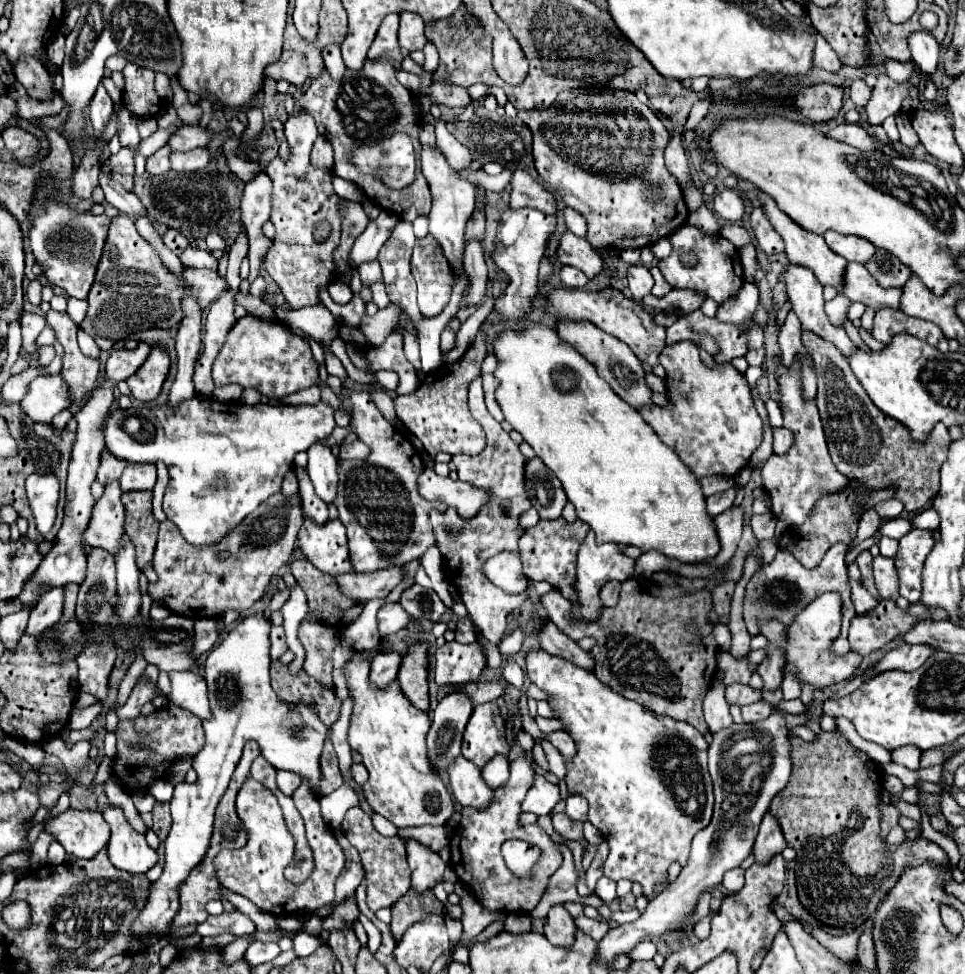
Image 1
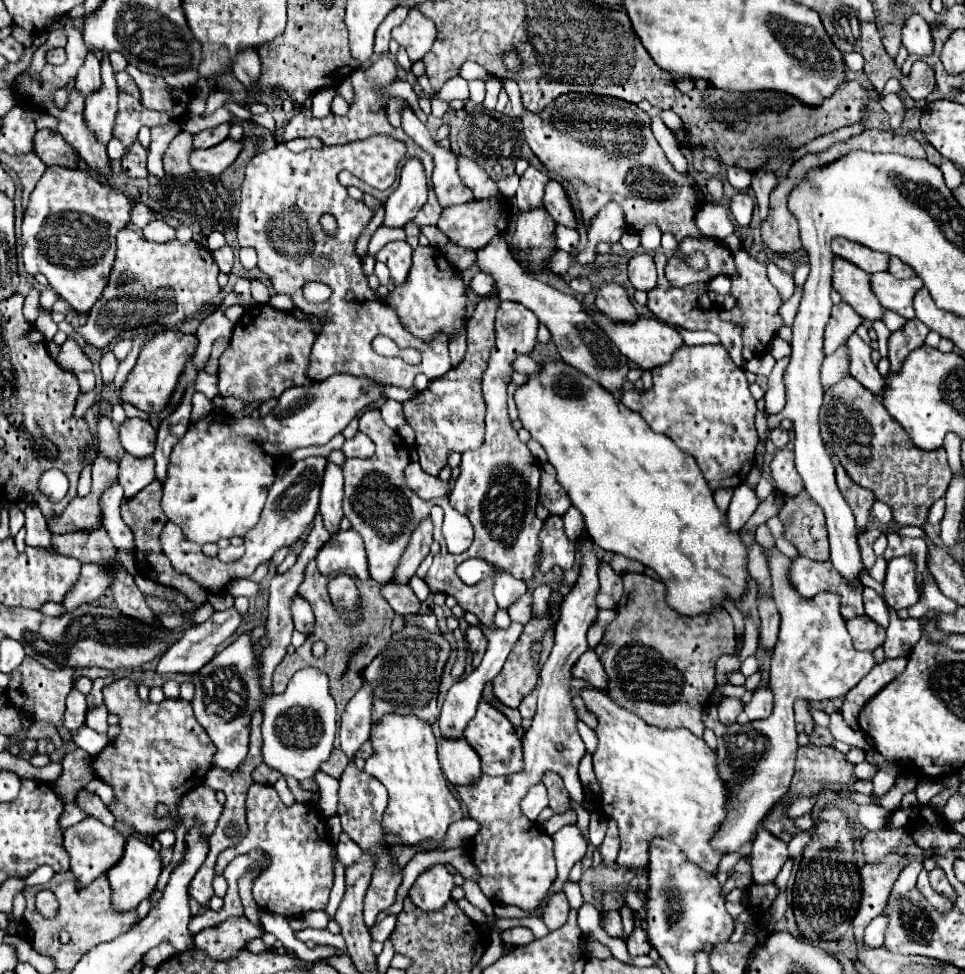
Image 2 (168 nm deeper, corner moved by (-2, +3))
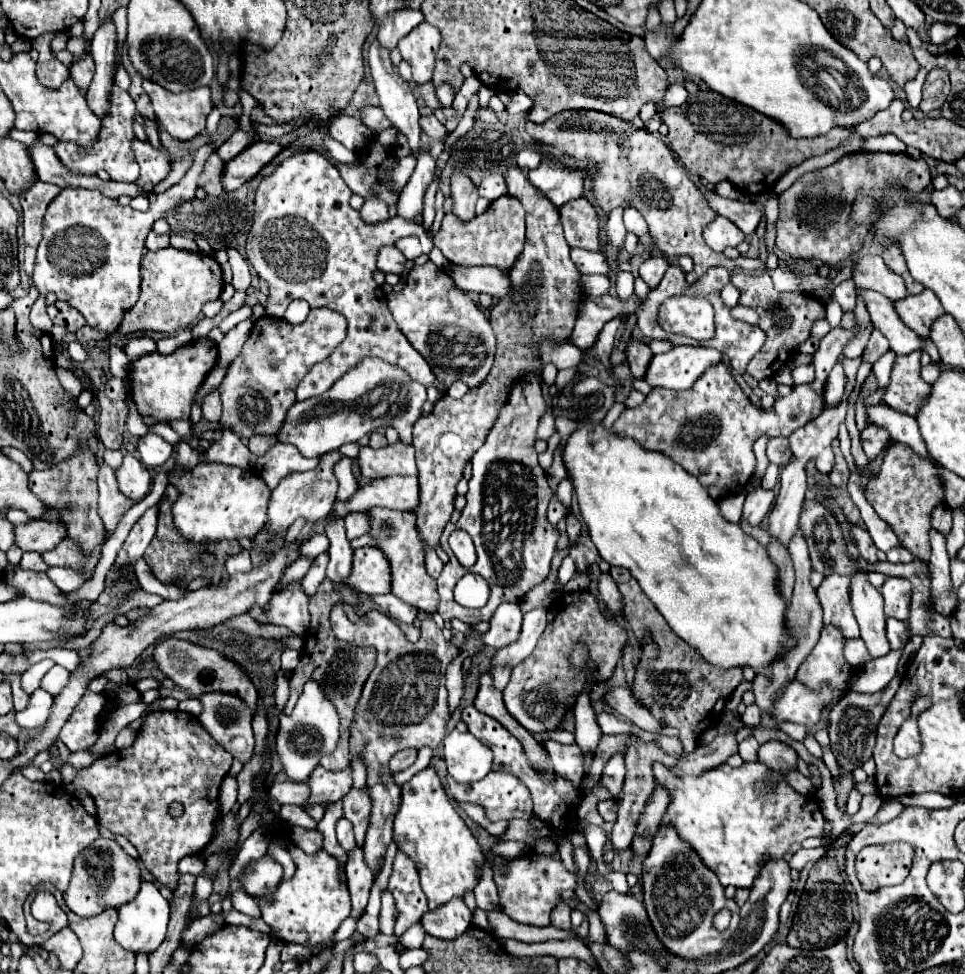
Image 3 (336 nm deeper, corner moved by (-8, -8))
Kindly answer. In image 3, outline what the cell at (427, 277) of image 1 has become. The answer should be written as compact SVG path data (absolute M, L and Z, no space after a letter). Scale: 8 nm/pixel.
M428 261L422 267L414 267L408 273L408 283L400 293L390 293L388 309L394 315L394 321L412 343L412 347L428 361L434 377L450 389L454 381L466 383L470 389L476 389L488 377L494 353L496 337L484 315L484 311L464 293L458 291L446 271Z

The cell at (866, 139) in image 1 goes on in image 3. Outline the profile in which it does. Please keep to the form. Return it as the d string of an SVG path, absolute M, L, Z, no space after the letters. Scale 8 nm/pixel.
M868 151L846 155L840 161L836 161L834 165L828 165L824 169L802 175L790 189L780 193L780 197L778 197L780 217L778 217L778 223L776 223L778 225L776 247L790 257L818 257L826 265L838 267L842 261L846 261L850 255L854 255L862 249L862 243L864 243L864 239L868 235L868 229L870 229L870 223L858 225L850 219L850 213L852 213L854 201L858 197L858 191L864 189L866 193L872 193L874 199L882 201L888 195L880 187L888 187L888 183L892 183L892 181L902 183L902 187L906 191L910 191L910 195L916 195L916 193L924 191L930 185L932 179L930 179L930 169L928 169L924 159L912 159L906 153L868 153Z

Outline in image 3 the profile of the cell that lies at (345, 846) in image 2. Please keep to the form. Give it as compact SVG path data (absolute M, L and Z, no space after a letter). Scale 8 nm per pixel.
M344 817L336 823L336 835L338 835L340 845L342 845L346 851L350 851L350 849L354 849L354 847L356 847L352 825L350 825L350 821L346 821Z

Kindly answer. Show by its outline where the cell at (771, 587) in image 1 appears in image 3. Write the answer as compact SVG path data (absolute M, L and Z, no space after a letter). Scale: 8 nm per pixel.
M830 575L818 589L818 599L824 609L824 623L834 625L846 639L860 637L856 617L850 607L850 577Z

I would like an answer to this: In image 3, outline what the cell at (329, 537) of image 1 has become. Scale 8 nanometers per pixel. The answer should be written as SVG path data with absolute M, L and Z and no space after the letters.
M362 547L354 551L354 567L350 573L350 585L366 595L390 593L390 563L388 557L374 549Z

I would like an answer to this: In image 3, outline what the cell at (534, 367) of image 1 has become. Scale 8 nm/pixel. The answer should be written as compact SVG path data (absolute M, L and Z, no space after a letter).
M582 425L576 433L570 435L562 457L564 457L564 465L566 465L568 473L574 479L580 511L582 511L582 517L588 525L592 543L596 545L600 557L604 561L608 561L610 565L618 565L618 567L628 569L630 575L640 583L646 597L656 605L656 609L668 621L670 629L682 641L686 641L690 647L694 647L702 655L704 661L708 661L714 667L722 667L722 669L750 667L750 669L754 669L756 675L768 675L770 677L772 675L770 667L772 667L774 659L778 659L778 655L784 655L786 651L790 651L796 643L788 635L788 629L786 629L788 603L780 593L778 567L772 563L766 547L762 547L754 537L746 535L738 523L726 521L722 517L720 509L718 509L718 503L714 499L710 499L710 495L706 495L706 489L698 483L698 479L694 479L694 475L686 475L686 471L682 467L674 465L672 459L664 459L664 455L658 455L654 451L642 451L642 447L638 447L638 443L634 443L634 439L618 439L610 429L604 429L602 425Z

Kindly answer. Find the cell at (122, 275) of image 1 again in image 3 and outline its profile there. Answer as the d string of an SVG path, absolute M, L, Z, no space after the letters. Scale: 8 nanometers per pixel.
M174 247L146 253L142 259L142 287L138 303L124 315L118 331L160 331L172 335L188 327L202 311L202 305L220 297L224 279L220 265L204 253L178 251Z

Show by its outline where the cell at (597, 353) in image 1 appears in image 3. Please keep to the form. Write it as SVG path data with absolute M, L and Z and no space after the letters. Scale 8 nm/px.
M450 265L446 273L452 277L454 285L462 291L474 291L474 293L488 293L494 299L500 299L506 295L510 287L510 277L502 275L496 267L460 267Z

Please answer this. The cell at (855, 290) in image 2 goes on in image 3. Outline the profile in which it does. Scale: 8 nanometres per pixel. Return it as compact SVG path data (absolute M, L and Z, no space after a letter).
M860 291L860 295L866 301L874 327L884 333L884 337L890 341L890 349L896 355L908 355L924 349L922 337L918 337L912 329L908 329L902 323L890 299L886 299L884 295L878 295L876 291Z

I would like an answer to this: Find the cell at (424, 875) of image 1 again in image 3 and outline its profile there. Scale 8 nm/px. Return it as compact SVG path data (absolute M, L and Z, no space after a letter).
M452 899L446 907L438 907L438 911L428 911L422 917L422 925L428 935L452 941L472 927L472 911L464 905L462 899Z

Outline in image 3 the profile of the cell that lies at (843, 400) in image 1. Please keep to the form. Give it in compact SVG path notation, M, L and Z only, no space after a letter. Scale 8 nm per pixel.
M890 443L890 451L886 451L886 459L882 463L878 479L870 477L866 489L866 499L874 507L874 511L894 529L900 545L922 563L928 563L930 559L930 513L936 505L942 503L940 483L942 481L936 475L936 465L930 459L916 457L908 447Z

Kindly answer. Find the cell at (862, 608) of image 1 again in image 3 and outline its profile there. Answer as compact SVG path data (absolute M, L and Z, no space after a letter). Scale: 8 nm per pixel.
M888 619L886 621L886 631L888 631L888 641L892 645L892 649L902 649L910 635L908 635L908 627L904 621L896 621L896 619Z

